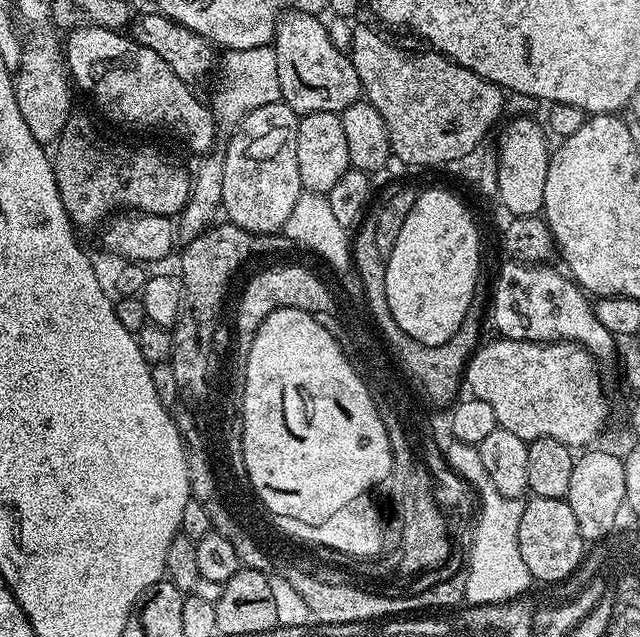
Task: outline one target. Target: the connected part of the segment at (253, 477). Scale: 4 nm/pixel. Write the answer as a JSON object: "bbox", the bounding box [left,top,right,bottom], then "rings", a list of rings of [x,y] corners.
{"bbox":[244,308,393,524],"rings":[[[297,308],[274,310],[274,314],[270,314],[270,318],[266,318],[262,326],[258,326],[258,334],[254,334],[254,342],[250,346],[249,360],[246,362],[245,370],[244,458],[253,490],[272,515],[293,517],[297,521],[312,524],[320,524],[332,514],[342,511],[347,504],[361,499],[375,484],[380,484],[387,476],[393,475],[392,454],[386,426],[383,425],[372,395],[330,330],[324,329],[313,313],[303,312]]]}

